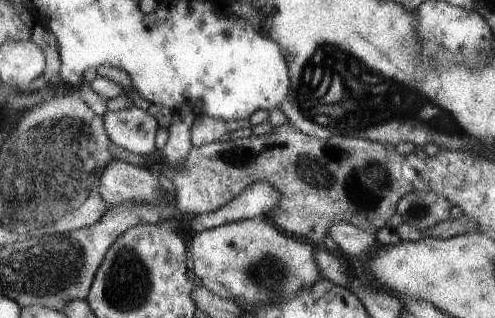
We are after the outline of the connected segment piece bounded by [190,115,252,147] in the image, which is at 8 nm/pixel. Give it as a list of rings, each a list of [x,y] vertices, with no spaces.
[[[198,115],[194,119],[190,129],[191,143],[194,147],[210,144],[220,140],[220,138],[226,139],[228,134],[234,130],[250,126],[252,124],[249,119],[227,121],[215,119],[208,115]]]

